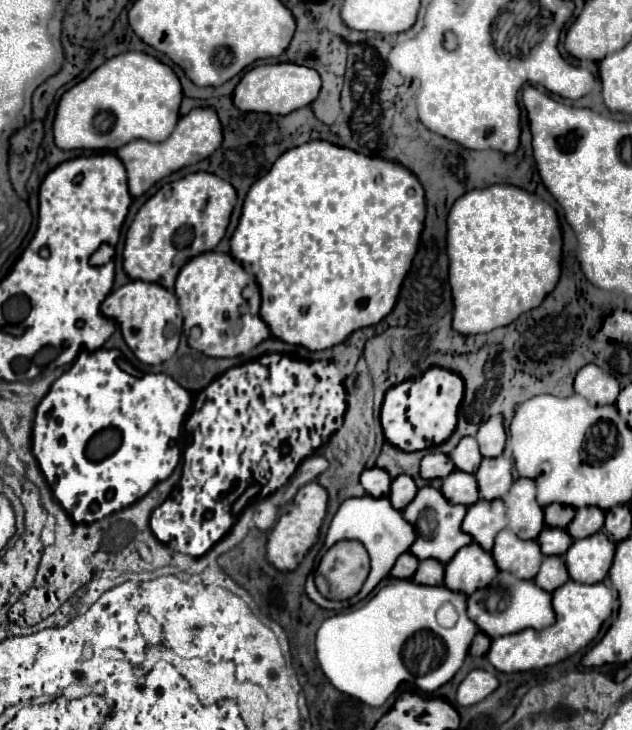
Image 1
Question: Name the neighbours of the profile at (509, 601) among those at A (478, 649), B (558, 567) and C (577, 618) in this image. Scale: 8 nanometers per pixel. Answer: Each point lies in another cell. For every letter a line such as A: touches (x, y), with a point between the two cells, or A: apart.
A: touches (486, 633)
B: touches (541, 587)
C: touches (532, 627)

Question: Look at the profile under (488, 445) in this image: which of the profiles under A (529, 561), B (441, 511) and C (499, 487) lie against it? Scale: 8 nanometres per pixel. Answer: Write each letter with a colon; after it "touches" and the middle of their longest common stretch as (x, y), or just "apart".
A: apart
B: apart
C: touches (494, 456)

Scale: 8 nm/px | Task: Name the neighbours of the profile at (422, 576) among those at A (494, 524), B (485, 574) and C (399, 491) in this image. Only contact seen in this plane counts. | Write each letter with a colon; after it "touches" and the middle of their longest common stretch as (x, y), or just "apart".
A: apart
B: touches (444, 574)
C: apart

